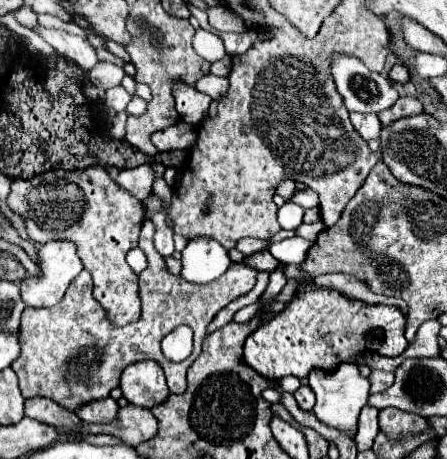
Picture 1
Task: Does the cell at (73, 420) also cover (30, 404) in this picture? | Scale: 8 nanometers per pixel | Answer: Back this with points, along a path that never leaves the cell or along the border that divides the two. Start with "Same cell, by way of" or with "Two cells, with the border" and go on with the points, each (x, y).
Same cell, by way of (59, 419)

